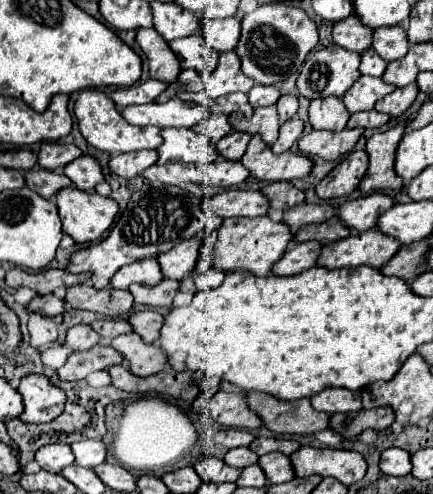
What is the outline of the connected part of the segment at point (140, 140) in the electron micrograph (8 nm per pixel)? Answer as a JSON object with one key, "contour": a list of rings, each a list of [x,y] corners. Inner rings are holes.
{"contour":[[[85,89],[79,93],[79,99],[75,103],[75,117],[79,121],[79,131],[85,137],[85,141],[99,151],[107,151],[109,155],[131,153],[131,151],[141,151],[141,149],[157,149],[161,145],[159,127],[129,125],[123,119],[121,111],[115,107],[113,99],[99,89]]]}

